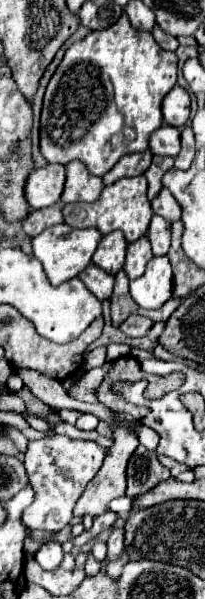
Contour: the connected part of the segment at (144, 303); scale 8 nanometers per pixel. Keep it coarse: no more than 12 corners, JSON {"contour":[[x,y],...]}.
{"contour":[[154,257],[130,281],[132,299],[160,309],[172,297],[168,257]]}

